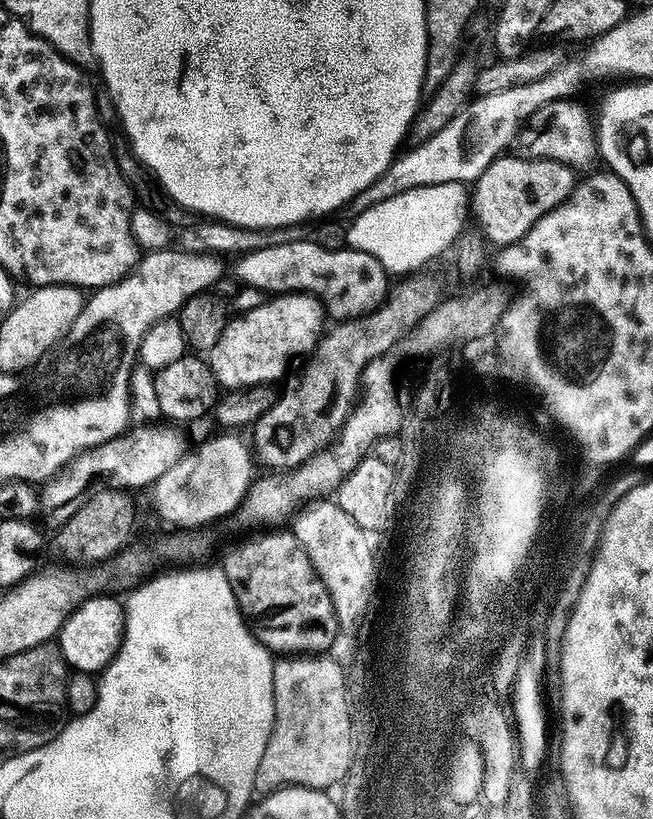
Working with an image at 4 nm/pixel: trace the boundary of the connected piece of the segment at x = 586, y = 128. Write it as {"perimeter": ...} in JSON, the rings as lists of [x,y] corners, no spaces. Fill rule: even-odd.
{"perimeter":[[[569,98],[566,100],[555,100],[554,102],[550,102],[546,106],[542,106],[540,109],[538,109],[537,112],[532,115],[531,118],[526,121],[523,128],[520,129],[514,144],[517,148],[519,155],[523,156],[525,160],[553,160],[554,162],[562,162],[567,168],[571,168],[573,170],[581,170],[580,168],[588,168],[591,169],[593,165],[592,163],[595,162],[595,160],[598,160],[598,128],[597,125],[594,123],[594,116],[587,112],[586,109],[583,108],[582,105],[579,104],[579,99],[576,98]]]}

